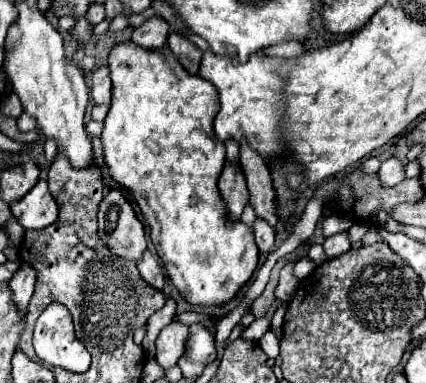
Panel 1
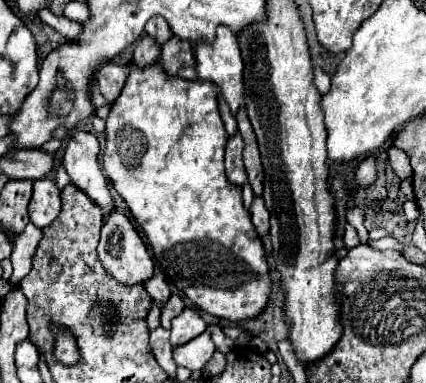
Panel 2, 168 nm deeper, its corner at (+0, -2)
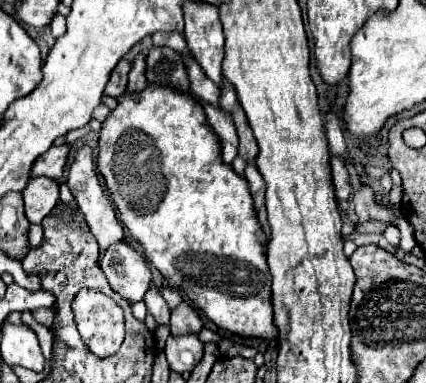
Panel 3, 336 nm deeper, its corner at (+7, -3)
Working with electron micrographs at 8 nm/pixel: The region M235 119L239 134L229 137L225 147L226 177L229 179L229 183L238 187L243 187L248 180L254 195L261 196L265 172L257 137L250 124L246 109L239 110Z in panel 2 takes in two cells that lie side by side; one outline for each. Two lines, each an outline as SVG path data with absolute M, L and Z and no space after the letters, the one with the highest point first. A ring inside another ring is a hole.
M246 109L239 110L235 119L237 121L238 132L244 142L243 163L248 183L252 191L254 191L254 195L261 196L263 194L265 172L261 162L257 137L250 124Z
M240 134L229 137L225 147L224 166L229 183L243 187L247 182L247 174L243 163L244 142Z

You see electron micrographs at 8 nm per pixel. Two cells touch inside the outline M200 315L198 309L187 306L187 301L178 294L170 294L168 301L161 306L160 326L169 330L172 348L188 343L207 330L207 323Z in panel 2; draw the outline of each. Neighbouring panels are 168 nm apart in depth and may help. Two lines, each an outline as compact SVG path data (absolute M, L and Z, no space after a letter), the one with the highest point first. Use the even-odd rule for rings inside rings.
M170 294L168 301L161 306L160 326L169 330L171 328L172 319L180 315L186 306L187 301L183 300L178 294Z
M186 306L180 315L172 319L169 329L169 341L172 348L188 343L194 337L201 335L204 330L207 330L207 323L200 315L198 309Z

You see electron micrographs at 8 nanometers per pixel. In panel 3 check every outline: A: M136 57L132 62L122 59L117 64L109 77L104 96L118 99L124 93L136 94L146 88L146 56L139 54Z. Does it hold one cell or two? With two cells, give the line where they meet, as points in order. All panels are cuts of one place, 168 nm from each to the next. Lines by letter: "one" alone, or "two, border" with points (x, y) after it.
A: two, border (132, 62), (127, 75), (126, 92)

